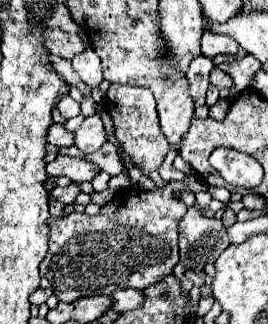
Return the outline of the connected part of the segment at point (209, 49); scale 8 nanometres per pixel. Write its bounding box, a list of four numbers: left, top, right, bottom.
[201,31,237,57]

